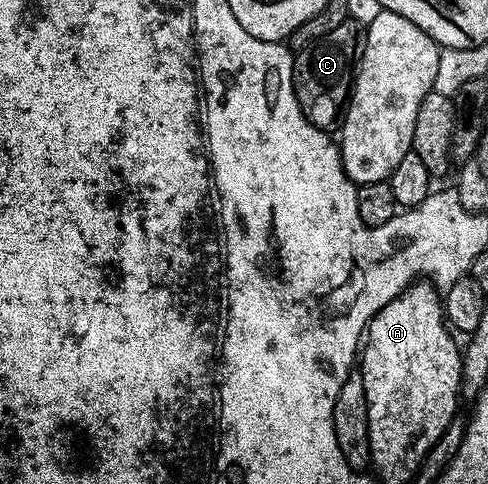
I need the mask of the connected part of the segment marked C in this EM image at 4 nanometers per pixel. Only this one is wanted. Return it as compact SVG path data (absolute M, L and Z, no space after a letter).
M347 19L321 38L306 44L293 60L293 90L303 117L313 126L331 134L347 117L347 105L355 86L355 74L363 54L364 25Z

